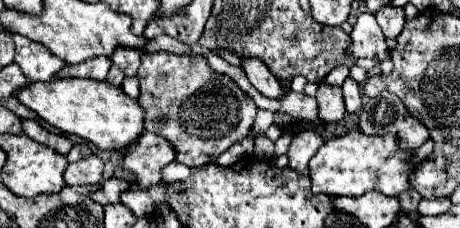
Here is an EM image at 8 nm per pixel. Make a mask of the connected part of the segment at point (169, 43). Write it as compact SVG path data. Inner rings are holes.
M163 35L163 37L151 39L149 45L147 45L147 51L169 51L169 53L175 53L175 55L183 55L185 53L185 45L179 43L177 39L173 39L173 37Z

